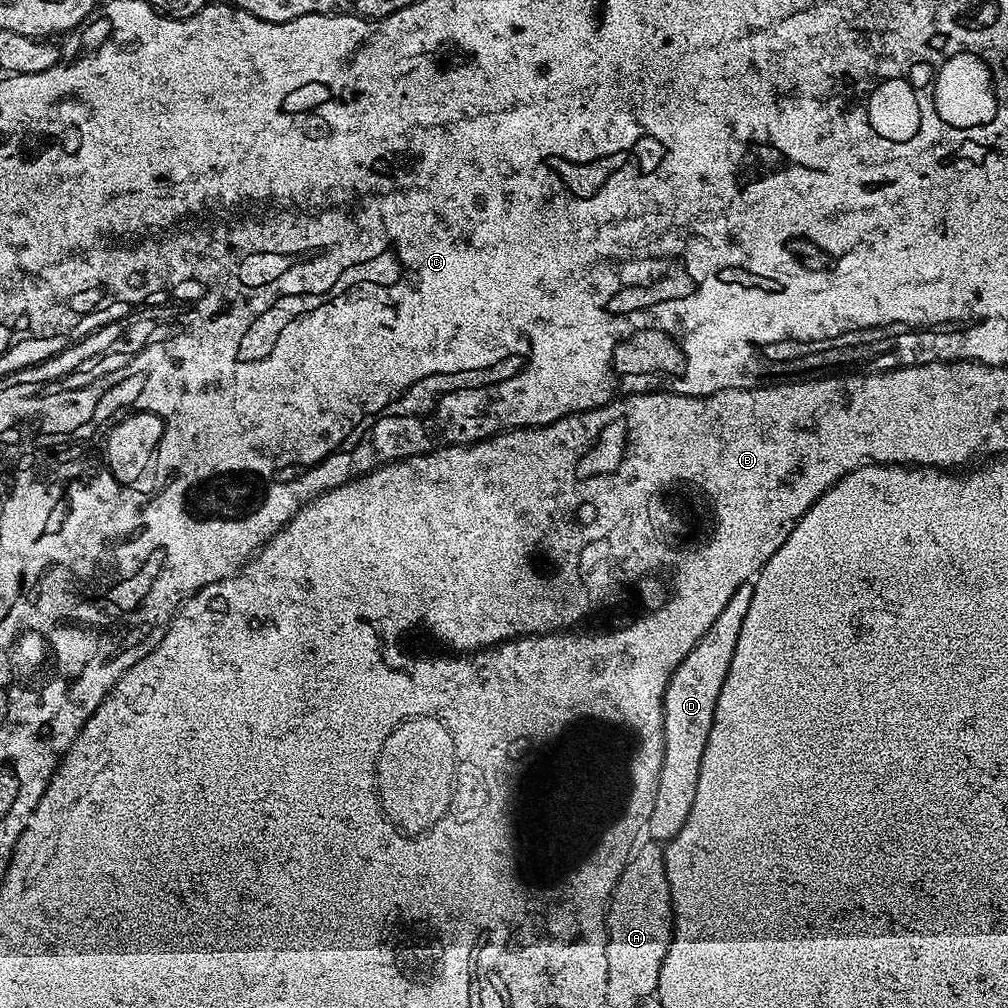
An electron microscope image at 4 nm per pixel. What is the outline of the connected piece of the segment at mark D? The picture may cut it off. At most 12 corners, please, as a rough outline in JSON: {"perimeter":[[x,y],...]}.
{"perimeter":[[734,590],[664,695],[653,841],[690,818],[714,706],[750,611]]}

